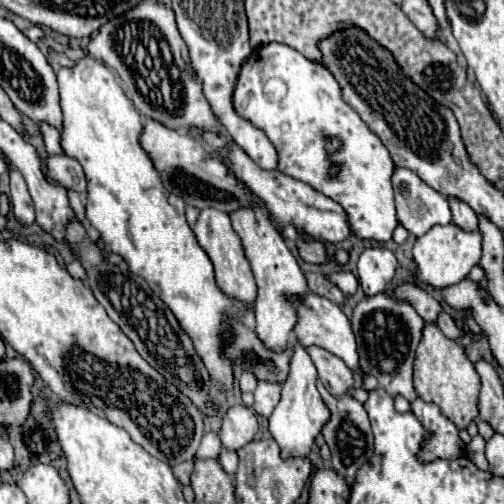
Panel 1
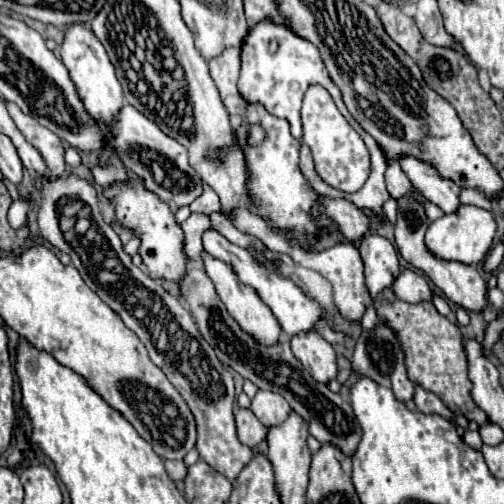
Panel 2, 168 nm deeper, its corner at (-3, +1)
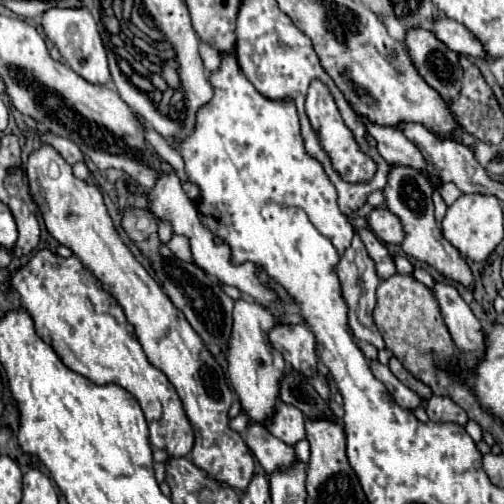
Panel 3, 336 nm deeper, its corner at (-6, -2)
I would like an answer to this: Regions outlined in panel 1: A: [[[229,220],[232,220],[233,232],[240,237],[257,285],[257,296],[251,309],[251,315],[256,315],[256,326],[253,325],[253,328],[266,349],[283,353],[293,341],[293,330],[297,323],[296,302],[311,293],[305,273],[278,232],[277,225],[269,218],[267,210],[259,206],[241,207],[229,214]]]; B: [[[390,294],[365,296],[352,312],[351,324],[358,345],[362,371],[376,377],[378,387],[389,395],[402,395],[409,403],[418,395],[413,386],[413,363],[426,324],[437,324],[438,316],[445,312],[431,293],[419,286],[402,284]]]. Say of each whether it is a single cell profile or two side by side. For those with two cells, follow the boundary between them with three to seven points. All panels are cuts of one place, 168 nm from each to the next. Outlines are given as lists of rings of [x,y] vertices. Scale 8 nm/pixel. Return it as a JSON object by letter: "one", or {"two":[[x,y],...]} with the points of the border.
{"A":"one","B":{"two":[[390,293],[397,300],[407,302],[427,323]]}}

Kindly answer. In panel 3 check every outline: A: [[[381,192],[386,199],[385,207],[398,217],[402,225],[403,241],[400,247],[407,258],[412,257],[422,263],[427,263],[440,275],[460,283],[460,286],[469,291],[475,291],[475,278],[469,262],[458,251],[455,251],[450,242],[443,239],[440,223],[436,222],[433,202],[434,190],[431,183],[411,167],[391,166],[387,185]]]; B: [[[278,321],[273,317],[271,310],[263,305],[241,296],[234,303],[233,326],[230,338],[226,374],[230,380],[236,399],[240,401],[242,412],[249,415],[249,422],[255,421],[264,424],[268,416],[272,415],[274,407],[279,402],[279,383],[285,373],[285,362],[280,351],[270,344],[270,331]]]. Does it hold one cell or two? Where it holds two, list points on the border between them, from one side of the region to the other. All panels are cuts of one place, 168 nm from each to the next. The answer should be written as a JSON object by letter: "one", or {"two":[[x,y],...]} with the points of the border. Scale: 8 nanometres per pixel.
{"A":"one","B":"one"}

